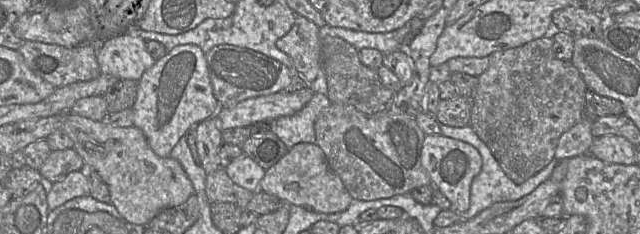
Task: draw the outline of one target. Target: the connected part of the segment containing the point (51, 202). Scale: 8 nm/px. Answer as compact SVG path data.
M88 169L70 172L51 185L47 194L48 208L55 209L73 198L89 195L89 192Z

